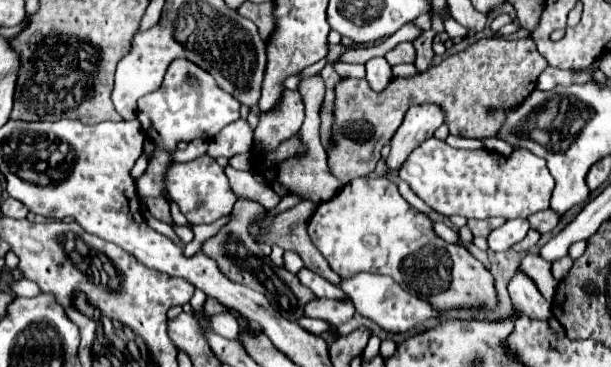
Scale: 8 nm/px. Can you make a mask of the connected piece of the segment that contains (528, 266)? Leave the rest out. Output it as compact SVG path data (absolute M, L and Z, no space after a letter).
M528 253L528 255L522 259L520 269L522 269L526 275L530 275L530 277L534 279L536 287L542 291L542 295L544 295L548 301L552 301L554 289L556 289L558 283L556 283L556 279L554 279L552 273L550 273L550 263L544 261L540 255Z

